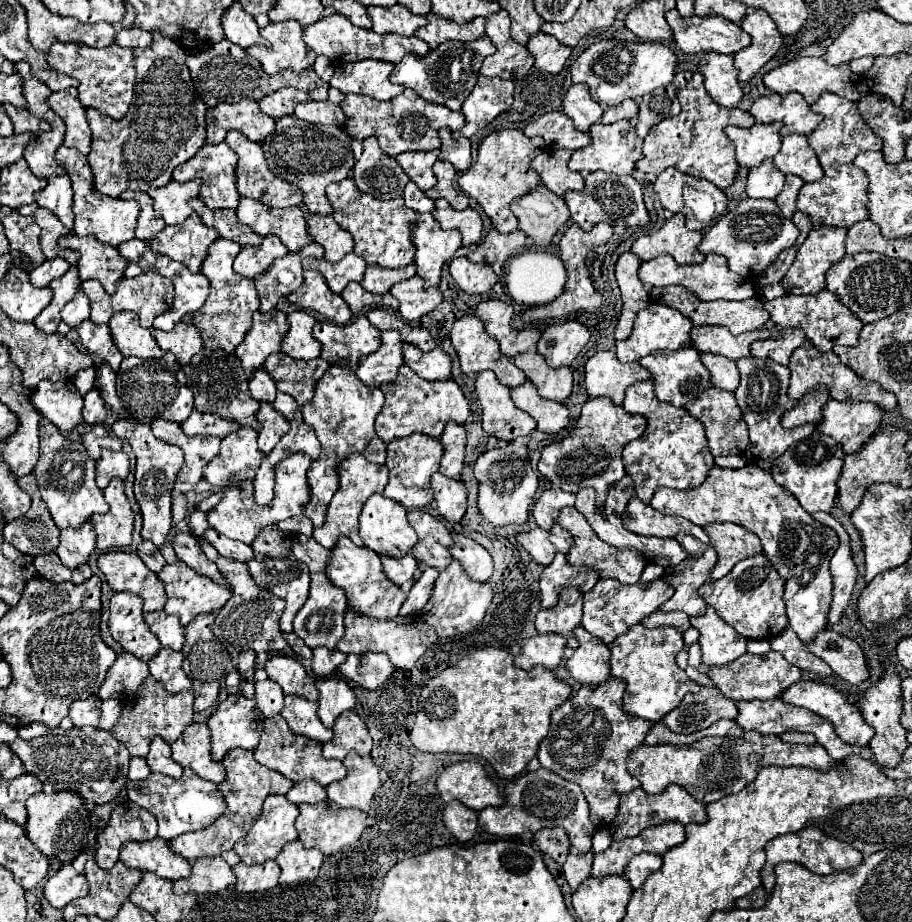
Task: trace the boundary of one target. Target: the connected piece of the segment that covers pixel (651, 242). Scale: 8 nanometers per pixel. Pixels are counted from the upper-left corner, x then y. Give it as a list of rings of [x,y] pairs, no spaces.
[[[675,214],[657,232],[639,236],[633,242],[631,252],[643,262],[669,254],[681,266],[699,264],[699,260],[705,260],[705,256],[697,250],[701,238],[703,238],[701,232],[687,230],[683,214]]]

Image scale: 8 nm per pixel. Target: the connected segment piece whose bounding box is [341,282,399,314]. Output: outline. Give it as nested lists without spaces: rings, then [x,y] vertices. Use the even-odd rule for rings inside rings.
[[[351,282],[347,284],[347,288],[341,292],[343,300],[349,304],[351,312],[359,312],[361,308],[365,306],[383,306],[383,308],[391,308],[391,310],[397,310],[397,300],[391,292],[385,292],[385,294],[373,294],[373,292],[367,292],[361,288],[359,282]]]

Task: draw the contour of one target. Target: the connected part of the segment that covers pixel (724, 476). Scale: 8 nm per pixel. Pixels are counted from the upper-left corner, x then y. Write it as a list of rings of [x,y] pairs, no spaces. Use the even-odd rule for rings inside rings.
[[[747,464],[737,470],[715,466],[699,488],[687,488],[687,492],[659,488],[651,498],[651,508],[661,514],[687,518],[699,526],[733,522],[755,532],[761,540],[763,554],[771,560],[779,576],[783,576],[787,584],[797,580],[797,586],[785,588],[789,628],[793,628],[803,642],[809,642],[827,626],[827,610],[833,590],[829,560],[839,546],[839,536],[835,536],[835,532],[825,524],[813,520],[813,516],[807,514],[795,500],[795,496],[773,480],[769,470],[755,464]]]

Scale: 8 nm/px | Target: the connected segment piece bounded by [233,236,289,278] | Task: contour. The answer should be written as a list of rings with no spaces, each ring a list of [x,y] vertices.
[[[265,236],[259,246],[243,246],[233,262],[233,270],[241,276],[255,278],[263,270],[269,268],[269,264],[275,258],[285,256],[289,250],[283,246],[283,242],[277,236]]]

